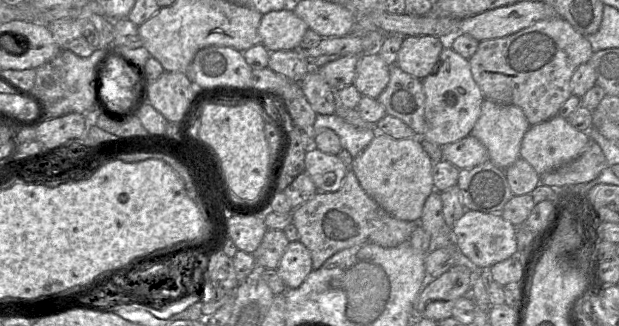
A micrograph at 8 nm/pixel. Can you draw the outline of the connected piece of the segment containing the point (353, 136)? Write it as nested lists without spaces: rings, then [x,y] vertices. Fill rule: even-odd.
[[[317,114],[312,126],[311,140],[323,129],[333,130],[340,138],[342,149],[347,150],[352,158],[357,157],[378,133],[374,126],[358,128],[347,123],[336,114]]]

